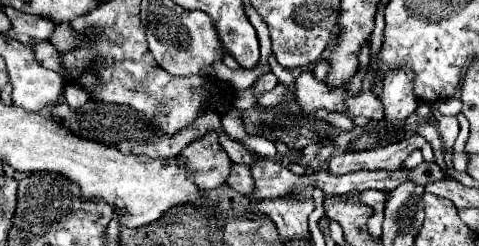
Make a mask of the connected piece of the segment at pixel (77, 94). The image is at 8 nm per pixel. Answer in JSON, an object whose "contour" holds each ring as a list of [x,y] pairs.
{"contour":[[[66,83],[64,85],[67,88],[63,89],[63,95],[65,95],[67,104],[72,111],[77,111],[80,106],[84,105],[89,100],[87,91],[82,88],[75,88],[78,85],[72,85],[72,83]]]}

